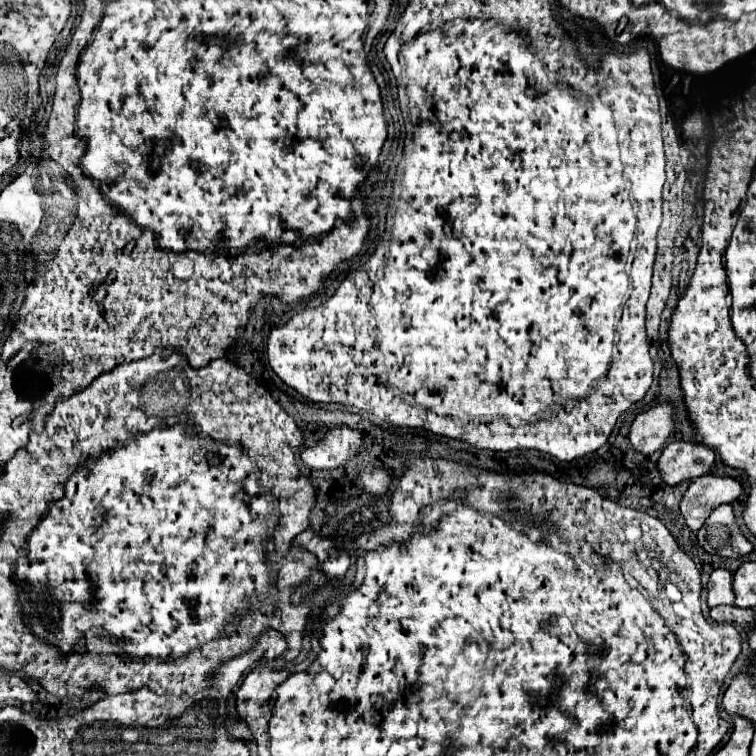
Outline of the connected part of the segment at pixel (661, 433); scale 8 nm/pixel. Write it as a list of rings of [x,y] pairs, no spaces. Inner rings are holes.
[[[668,403],[638,413],[630,427],[632,447],[644,455],[652,455],[660,447],[664,447],[666,439],[674,431],[674,421],[670,415],[672,415],[672,405]]]

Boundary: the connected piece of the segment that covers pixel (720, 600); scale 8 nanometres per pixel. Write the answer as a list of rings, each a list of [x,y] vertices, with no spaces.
[[[714,569],[708,583],[708,607],[718,605],[732,605],[734,591],[732,591],[732,573],[726,569]]]

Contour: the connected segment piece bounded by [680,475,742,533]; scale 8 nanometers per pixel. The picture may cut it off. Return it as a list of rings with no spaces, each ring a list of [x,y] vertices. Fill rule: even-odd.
[[[704,475],[690,483],[680,501],[680,513],[686,519],[690,531],[698,531],[708,515],[722,503],[732,503],[742,493],[742,487],[732,477]]]

